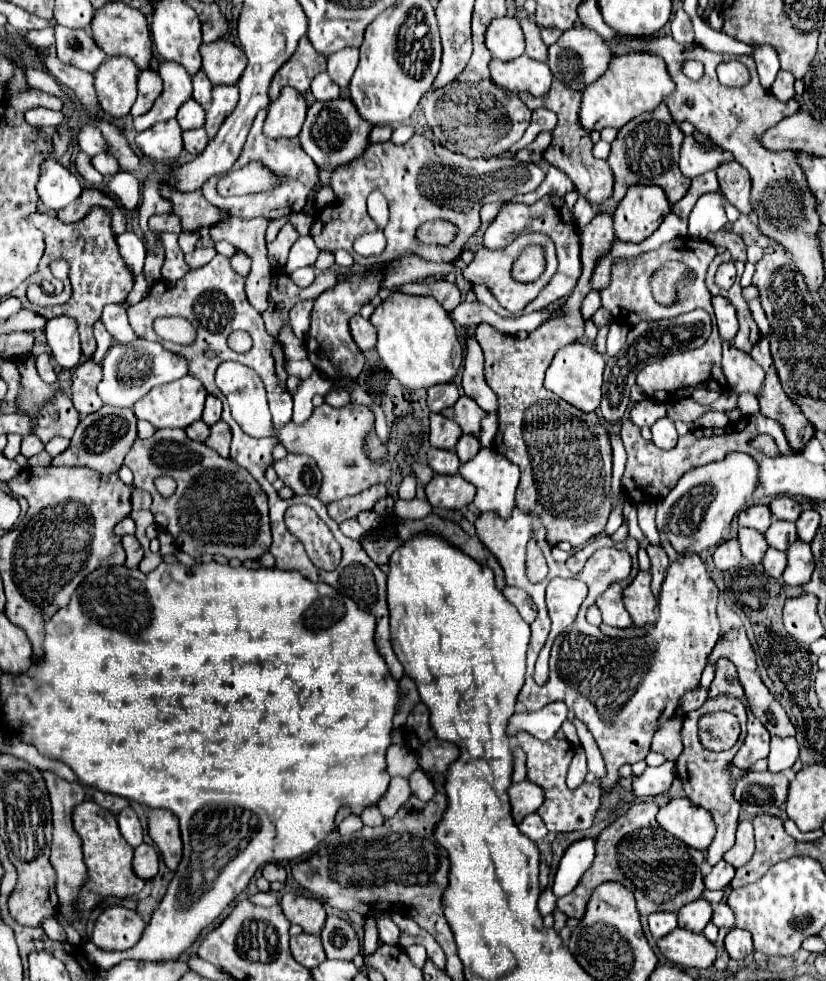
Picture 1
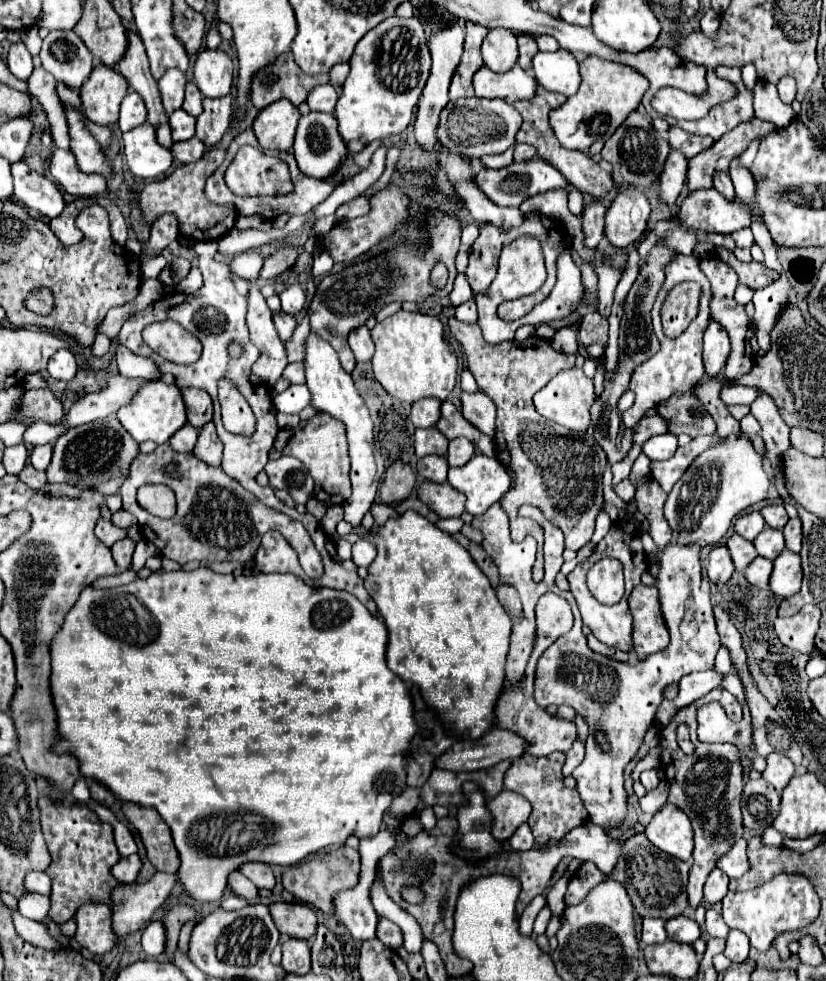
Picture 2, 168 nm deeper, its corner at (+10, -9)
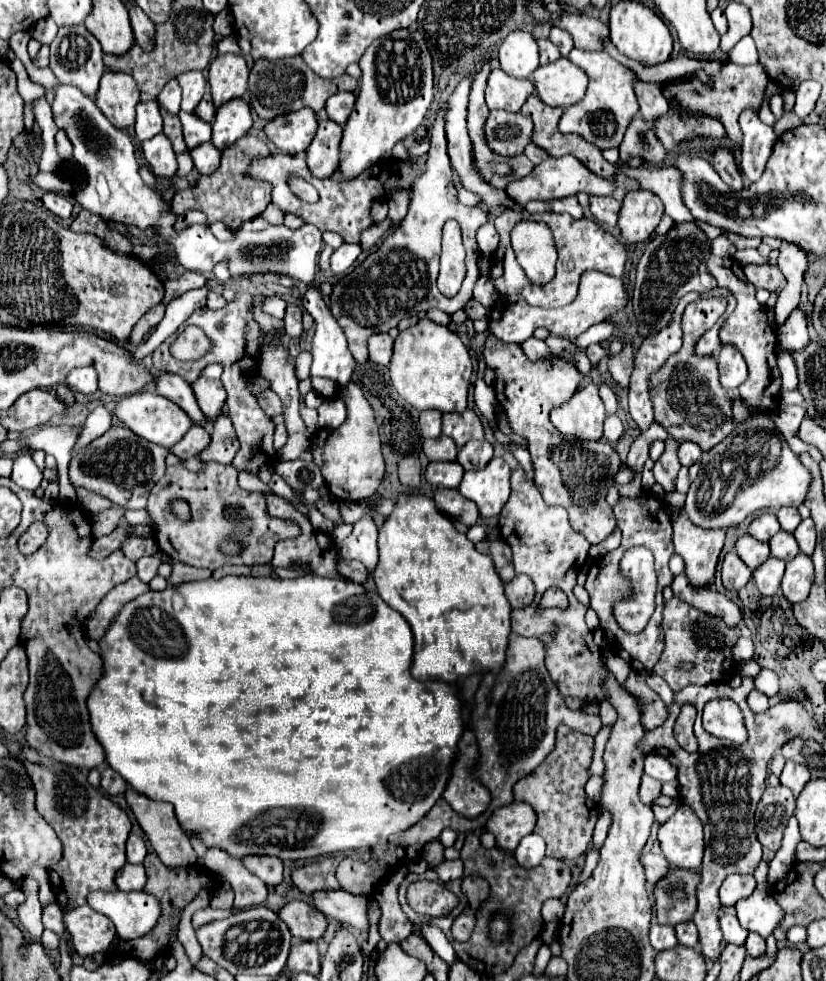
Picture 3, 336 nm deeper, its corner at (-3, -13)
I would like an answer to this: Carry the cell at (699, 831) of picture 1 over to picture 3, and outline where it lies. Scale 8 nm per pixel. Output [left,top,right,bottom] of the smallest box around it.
[658,805,704,869]

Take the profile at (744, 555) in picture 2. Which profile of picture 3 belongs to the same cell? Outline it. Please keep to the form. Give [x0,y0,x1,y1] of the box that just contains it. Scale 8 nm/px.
[736,535,770,571]

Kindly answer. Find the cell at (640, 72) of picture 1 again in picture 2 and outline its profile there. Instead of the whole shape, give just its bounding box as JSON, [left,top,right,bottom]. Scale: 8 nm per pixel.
[549,55,649,153]

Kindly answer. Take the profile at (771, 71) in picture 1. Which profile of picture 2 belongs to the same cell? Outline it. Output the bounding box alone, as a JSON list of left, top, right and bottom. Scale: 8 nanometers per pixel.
[753,79,795,127]

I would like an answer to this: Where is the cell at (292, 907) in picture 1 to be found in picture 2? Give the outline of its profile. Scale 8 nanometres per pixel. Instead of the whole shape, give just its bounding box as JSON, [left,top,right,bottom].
[271,903,317,939]

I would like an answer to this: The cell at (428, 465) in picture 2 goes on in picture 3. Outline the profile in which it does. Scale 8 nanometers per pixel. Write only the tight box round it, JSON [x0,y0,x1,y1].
[424,461,462,489]

